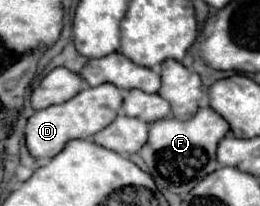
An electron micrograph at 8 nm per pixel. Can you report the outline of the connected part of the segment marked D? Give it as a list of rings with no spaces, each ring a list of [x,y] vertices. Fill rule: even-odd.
[[[101,84],[95,88],[85,88],[79,94],[75,94],[71,100],[63,102],[63,104],[55,104],[49,106],[45,110],[37,110],[25,126],[25,140],[27,140],[27,148],[31,152],[31,156],[45,160],[45,158],[53,158],[57,156],[63,146],[69,140],[75,138],[91,138],[93,134],[97,134],[99,130],[103,130],[105,126],[109,126],[115,116],[119,114],[123,104],[123,96],[121,90],[113,84]]]

